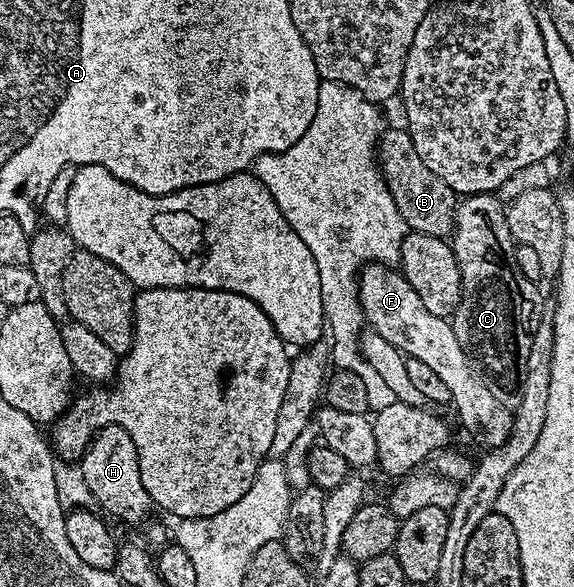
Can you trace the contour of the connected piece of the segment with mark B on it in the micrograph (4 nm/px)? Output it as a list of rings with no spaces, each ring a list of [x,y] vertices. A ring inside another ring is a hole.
[[[389,127],[387,131],[388,133],[378,140],[378,168],[384,177],[384,185],[394,198],[394,206],[398,206],[398,214],[402,214],[402,218],[413,232],[447,237],[454,223],[452,189],[419,158],[409,131],[394,127]]]

